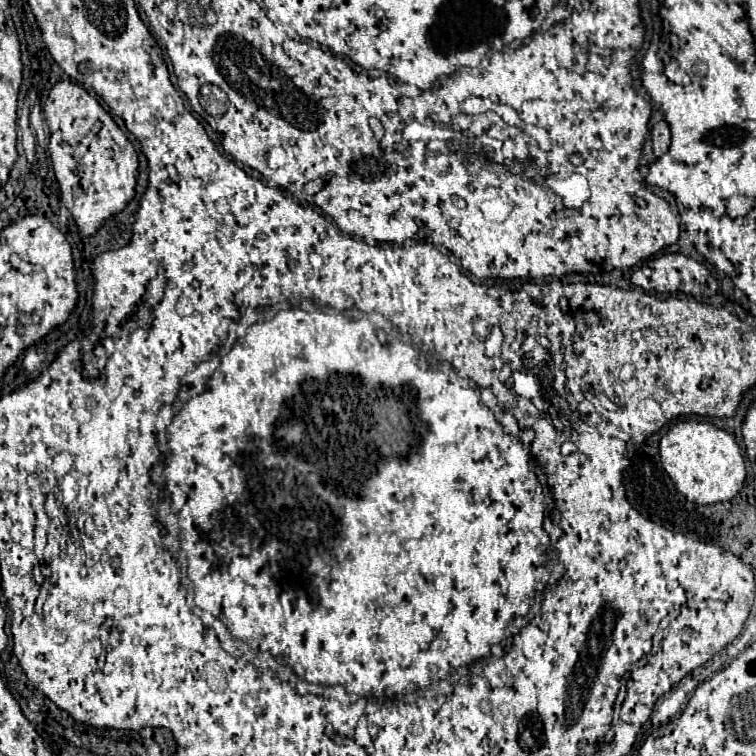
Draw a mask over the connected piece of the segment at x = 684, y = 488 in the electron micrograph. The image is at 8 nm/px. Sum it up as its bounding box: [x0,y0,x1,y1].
[659,420,745,504]

